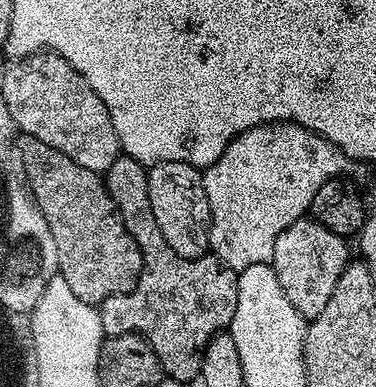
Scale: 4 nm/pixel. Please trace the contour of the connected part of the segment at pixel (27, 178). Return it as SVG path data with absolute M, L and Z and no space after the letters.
M31 135L17 136L16 155L17 151L22 158L25 186L48 221L50 243L58 258L57 274L68 281L72 293L80 301L100 305L108 297L132 291L142 272L142 254L108 193L105 178L84 169L84 165L76 165L72 157L64 157L60 149L52 149Z

